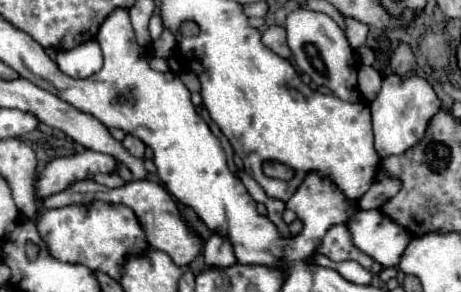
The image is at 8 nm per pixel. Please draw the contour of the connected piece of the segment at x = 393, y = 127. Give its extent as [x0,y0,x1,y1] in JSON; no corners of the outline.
[369,74,443,158]

